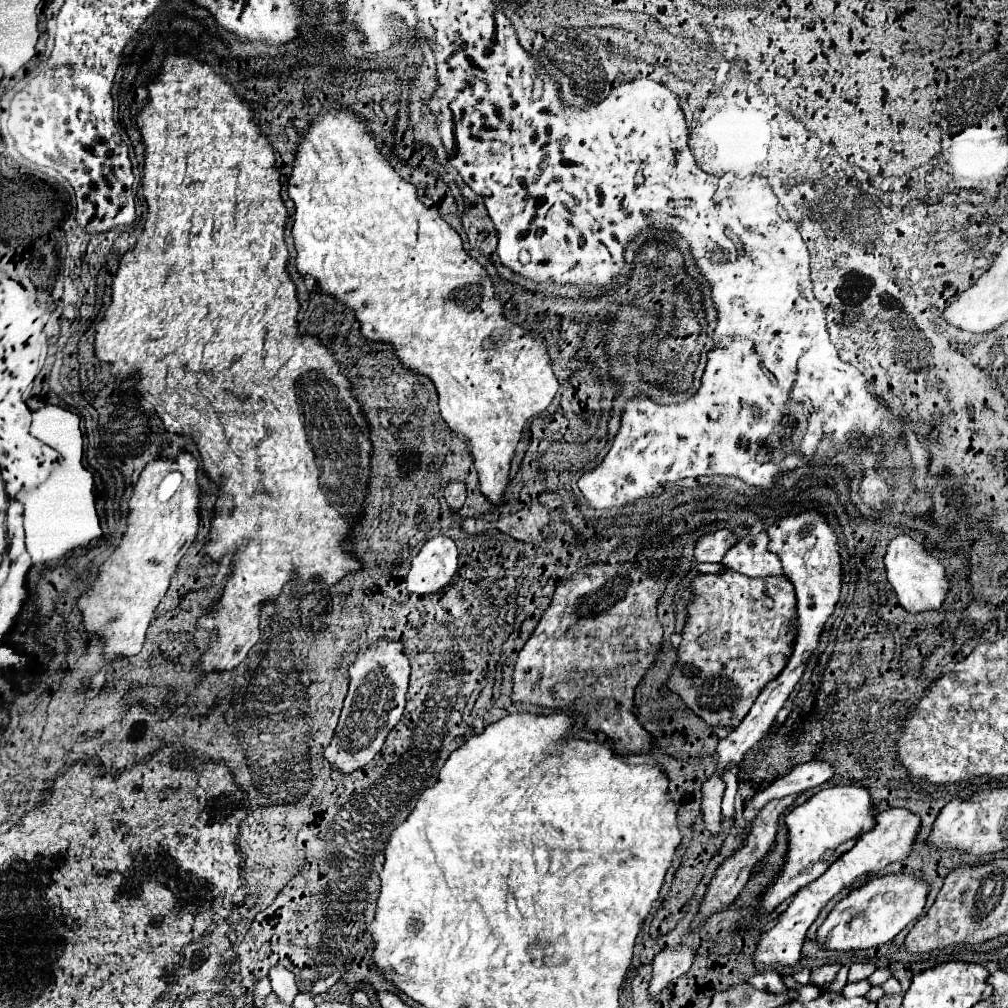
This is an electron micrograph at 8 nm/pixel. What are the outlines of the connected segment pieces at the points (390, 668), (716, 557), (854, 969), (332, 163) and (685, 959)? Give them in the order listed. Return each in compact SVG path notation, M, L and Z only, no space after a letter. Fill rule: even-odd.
M385 641L367 649L349 665L349 691L343 701L339 725L331 745L323 753L325 759L343 773L351 773L367 765L381 751L387 733L403 715L411 667L401 649L403 647L399 643Z
M721 529L721 531L715 531L711 535L705 535L699 539L697 547L695 547L695 561L703 563L703 561L709 561L709 563L719 563L723 559L723 555L737 543L737 537L727 531L727 529Z
M857 963L857 965L851 965L849 969L849 977L847 977L847 983L855 983L855 981L863 981L871 975L871 963Z
M339 111L339 113L329 113L329 115L319 115L315 117L311 129L307 131L307 135L303 137L303 143L299 145L295 163L293 163L293 173L289 177L289 197L295 201L295 221L293 221L293 239L295 239L295 249L297 249L297 259L295 259L295 267L297 273L301 277L313 277L319 285L319 291L325 295L331 295L335 299L339 299L345 307L349 307L359 325L361 325L361 335L369 341L381 341L387 343L393 353L397 355L397 359L401 359L401 363L423 377L429 377L439 393L439 409L441 409L441 417L445 419L445 423L451 427L453 433L459 433L467 439L469 451L471 451L471 459L475 463L475 469L479 473L479 485L481 485L481 493L493 501L499 503L503 499L505 487L509 483L509 463L515 455L515 447L521 439L521 431L527 423L529 417L543 413L555 393L557 393L557 377L553 375L551 367L549 367L549 355L547 355L547 345L543 341L533 339L531 335L527 335L521 327L509 323L503 317L503 307L501 301L497 299L497 295L493 293L493 283L487 275L487 271L473 259L469 257L469 253L463 249L463 241L461 235L437 213L437 209L433 207L425 207L419 201L417 195L417 187L405 179L401 179L393 167L387 163L385 153L379 151L379 147L375 145L373 137L367 133L367 129L361 125L361 119L357 115L351 115L347 111Z
M687 947L663 949L653 961L653 979L649 985L649 995L657 997L667 983L683 975L693 963L693 951Z

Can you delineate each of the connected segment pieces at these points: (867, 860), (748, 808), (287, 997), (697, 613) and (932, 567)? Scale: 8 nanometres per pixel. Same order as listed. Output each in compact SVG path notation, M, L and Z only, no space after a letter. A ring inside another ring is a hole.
M889 809L889 811L879 813L875 817L875 827L871 831L863 833L857 839L855 847L849 849L847 853L843 853L819 879L815 879L813 883L799 889L793 895L787 909L779 915L775 927L771 927L769 931L765 931L761 935L761 939L757 943L757 951L753 955L755 971L765 971L771 967L797 967L799 959L801 959L801 945L803 945L805 933L811 927L811 923L819 917L823 907L835 895L839 895L843 889L847 889L851 885L861 887L889 863L895 863L895 861L901 861L903 857L907 857L907 853L911 851L911 843L919 831L919 825L921 825L919 817L907 809Z
M809 761L809 763L795 765L789 771L789 775L783 775L783 777L771 781L769 785L761 787L759 791L755 791L755 795L743 807L743 825L737 825L739 837L743 837L743 835L747 835L751 831L753 819L759 815L759 811L769 801L801 793L801 791L805 791L809 787L817 787L817 785L829 781L831 777L833 777L833 769L831 769L829 763L825 763L825 761Z
M273 967L269 971L269 979L271 979L273 993L279 997L279 1001L285 1005L291 1005L293 997L299 993L295 985L295 975L283 967Z
M725 569L719 575L699 575L691 583L693 603L689 605L689 619L683 629L679 645L679 659L669 677L669 689L681 695L681 699L707 723L707 725L737 725L753 705L759 691L773 681L787 663L793 641L795 591L785 577L753 579L737 571Z
M899 535L887 547L885 569L887 569L889 583L893 585L893 589L897 593L899 603L907 611L919 613L919 611L941 607L945 593L947 593L947 577L945 577L945 567L941 563L941 559L931 549L923 547L921 543L917 543L915 539L911 539L907 535Z

